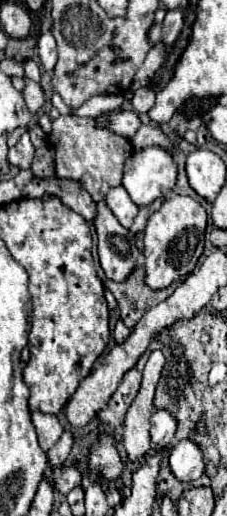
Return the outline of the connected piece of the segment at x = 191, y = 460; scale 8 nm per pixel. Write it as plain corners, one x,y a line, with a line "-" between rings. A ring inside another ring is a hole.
190,439
178,441
170,449
170,469
182,483
196,481
204,475
204,453
198,443

